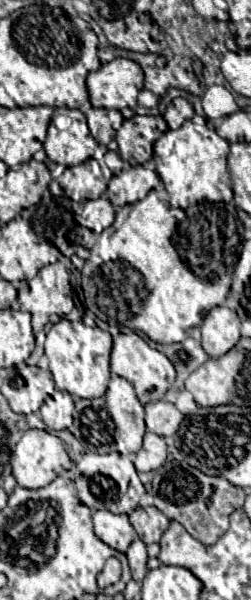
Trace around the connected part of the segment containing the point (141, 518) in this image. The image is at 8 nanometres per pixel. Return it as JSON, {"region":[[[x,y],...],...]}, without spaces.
{"region":[[[140,507],[132,513],[128,513],[128,519],[132,523],[132,527],[136,529],[138,537],[150,545],[150,543],[158,543],[162,533],[168,529],[170,519],[160,513],[156,507]]]}

